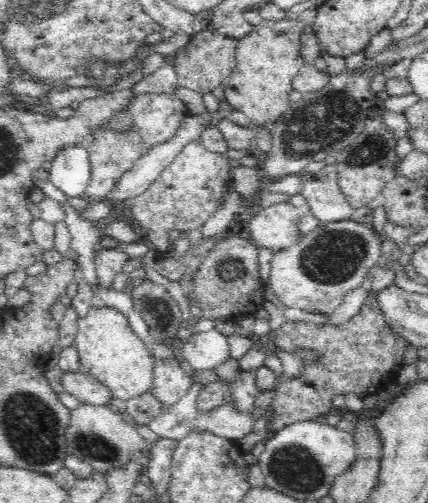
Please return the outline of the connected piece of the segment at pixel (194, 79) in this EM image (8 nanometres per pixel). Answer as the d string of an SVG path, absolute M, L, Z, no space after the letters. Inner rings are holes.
M207 29L192 36L190 42L180 48L169 61L177 72L180 85L203 95L222 85L223 79L233 71L235 51L236 39L219 34L214 29Z

